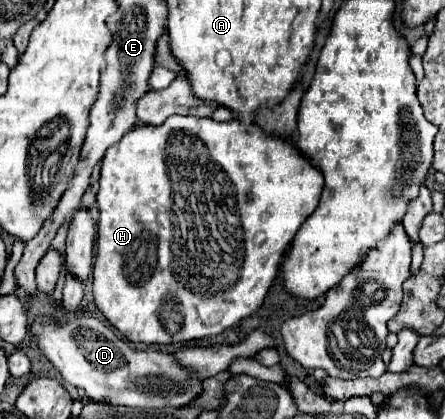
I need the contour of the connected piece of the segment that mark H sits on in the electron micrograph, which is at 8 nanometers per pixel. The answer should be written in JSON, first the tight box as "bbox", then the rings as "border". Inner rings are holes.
{"bbox":[93,116,323,344],"border":[[[169,116],[161,126],[137,126],[129,130],[121,142],[117,142],[109,152],[105,152],[101,162],[99,192],[97,192],[97,246],[93,264],[93,302],[97,310],[119,330],[129,342],[141,344],[179,344],[217,336],[239,320],[251,316],[265,300],[277,272],[285,250],[289,248],[293,236],[301,224],[315,212],[319,196],[323,190],[323,176],[317,168],[309,166],[307,160],[293,144],[261,134],[259,126],[241,130],[237,120],[215,122],[211,118],[195,116]]]}

